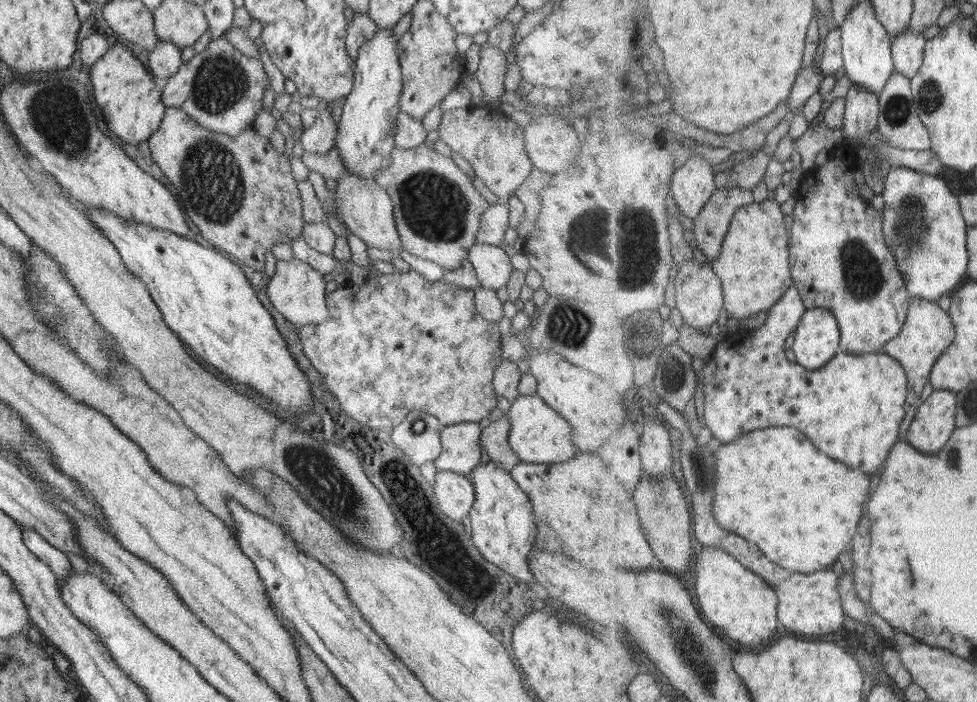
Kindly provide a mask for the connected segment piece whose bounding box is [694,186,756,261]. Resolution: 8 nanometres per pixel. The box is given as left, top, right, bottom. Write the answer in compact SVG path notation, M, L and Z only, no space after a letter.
M743 186L720 187L702 214L695 220L696 245L710 261L722 254L737 212L756 203L754 190Z

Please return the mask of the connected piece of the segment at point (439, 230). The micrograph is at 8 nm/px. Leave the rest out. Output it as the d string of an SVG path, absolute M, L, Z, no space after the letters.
M425 146L410 150L395 147L390 155L392 155L390 166L380 168L382 172L378 172L374 180L386 190L393 202L394 222L400 238L402 236L404 250L414 256L430 254L434 256L432 262L448 270L460 267L468 260L468 251L476 242L482 213L490 204L476 190L472 180L456 165L452 157L442 156Z

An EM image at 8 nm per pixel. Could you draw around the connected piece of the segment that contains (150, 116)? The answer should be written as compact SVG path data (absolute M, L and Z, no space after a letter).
M111 44L106 54L91 65L89 76L94 88L94 100L112 134L126 144L149 141L150 136L158 131L167 107L162 102L163 83L147 72L134 56L134 51L124 44Z

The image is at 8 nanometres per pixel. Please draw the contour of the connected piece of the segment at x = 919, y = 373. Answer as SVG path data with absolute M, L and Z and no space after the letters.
M915 297L910 309L910 318L906 323L903 334L891 341L884 349L895 358L898 358L909 371L910 398L908 398L908 408L910 406L920 406L919 399L924 394L926 386L932 383L932 376L937 363L944 354L954 345L958 339L959 331L951 311L946 310L939 302L928 300L928 298Z

